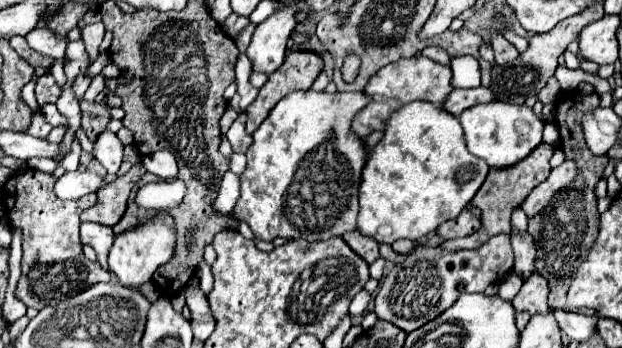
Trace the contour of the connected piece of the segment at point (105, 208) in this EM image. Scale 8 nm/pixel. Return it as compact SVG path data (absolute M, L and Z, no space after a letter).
M135 164L125 176L119 176L113 182L105 182L101 190L97 190L99 202L81 212L83 222L97 222L103 226L115 226L127 208L127 198L135 182L145 174L143 164Z

